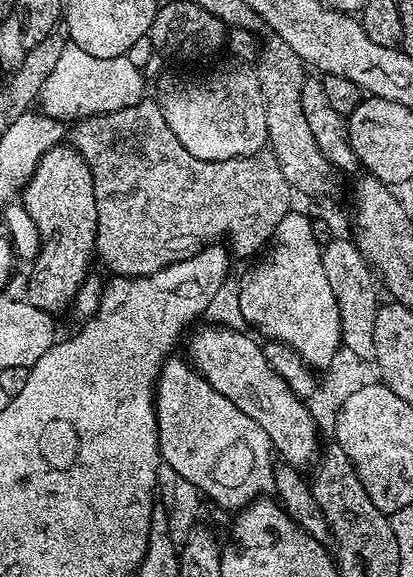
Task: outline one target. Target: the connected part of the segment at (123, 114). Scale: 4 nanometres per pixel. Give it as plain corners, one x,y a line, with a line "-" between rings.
141,100
120,111
90,115
79,119
71,128
71,145
83,156
96,185
98,258
113,270
113,275
145,277
194,256
206,246
219,243
223,234
232,241
233,251
255,255
267,247
282,216
293,209
292,185
286,176
282,176
282,168
278,168
271,152
225,162
198,160
198,156
190,156
190,152
182,148
178,136
170,132
170,124
166,124
159,101

